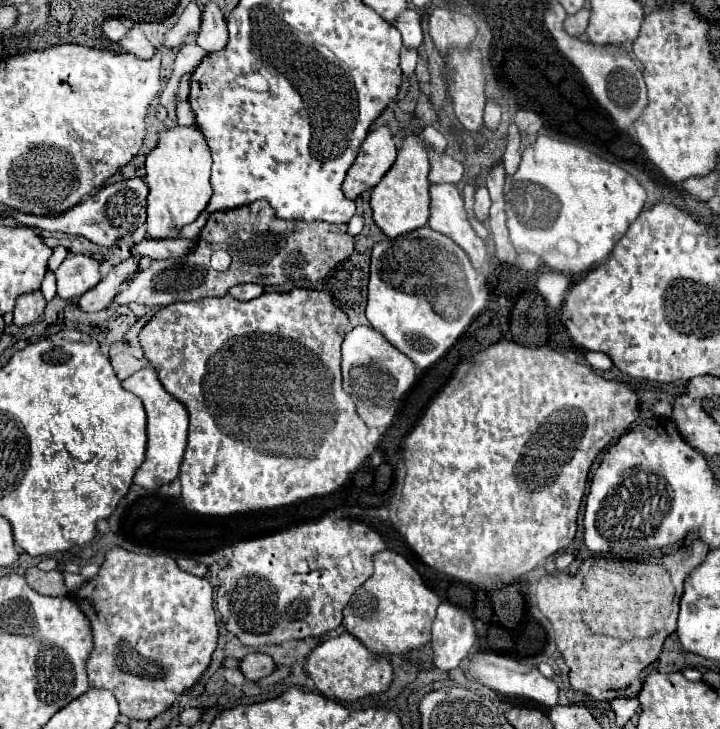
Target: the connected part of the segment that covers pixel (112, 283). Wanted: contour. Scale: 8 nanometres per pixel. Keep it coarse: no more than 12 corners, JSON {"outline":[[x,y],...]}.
{"outline":[[126,258],[86,292],[78,304],[86,312],[98,312],[112,304],[128,276],[142,264]]}

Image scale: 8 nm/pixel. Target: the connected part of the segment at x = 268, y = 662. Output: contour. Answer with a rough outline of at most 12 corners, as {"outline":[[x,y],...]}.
{"outline":[[262,652],[240,660],[248,680],[272,674],[274,660]]}

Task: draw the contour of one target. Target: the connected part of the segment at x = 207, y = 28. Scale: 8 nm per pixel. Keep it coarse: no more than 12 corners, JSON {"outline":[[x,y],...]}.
{"outline":[[212,2],[202,8],[196,44],[208,54],[228,44],[226,20]]}

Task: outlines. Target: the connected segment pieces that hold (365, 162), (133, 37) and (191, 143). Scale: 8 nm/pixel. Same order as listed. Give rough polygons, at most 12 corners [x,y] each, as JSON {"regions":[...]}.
{"regions":[[[388,124],[372,130],[342,184],[356,200],[394,164]],[[140,28],[130,30],[120,44],[126,52],[152,58],[156,48]],[[198,126],[158,134],[146,156],[150,238],[176,238],[212,196]]]}

